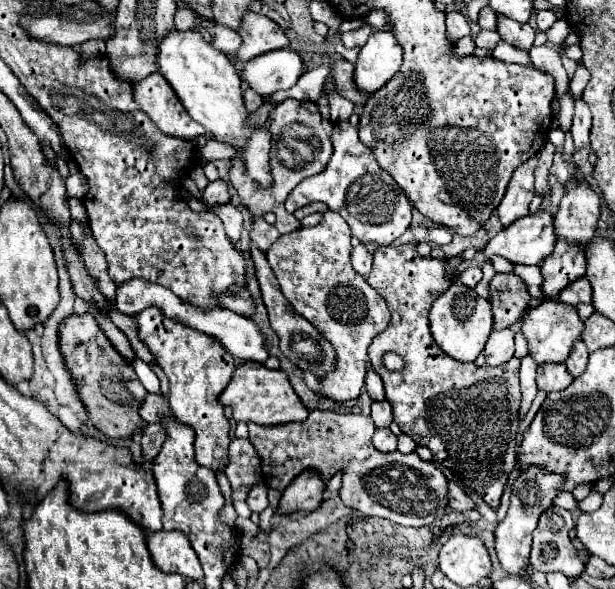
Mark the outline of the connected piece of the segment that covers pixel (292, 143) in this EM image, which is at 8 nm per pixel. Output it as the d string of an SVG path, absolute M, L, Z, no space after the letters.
M287 98L285 102L281 102L275 110L271 110L269 128L275 138L275 144L271 146L271 168L273 168L273 180L275 180L273 186L259 188L249 176L245 176L243 168L239 168L239 164L235 164L235 160L231 160L231 184L237 188L241 200L253 212L253 216L263 216L267 212L275 212L277 230L281 234L289 234L293 230L299 230L301 224L293 214L289 214L285 210L285 200L301 180L325 170L325 166L333 154L333 146L331 146L331 138L325 134L325 130L321 126L321 114L317 110L317 104L313 104L309 100Z

